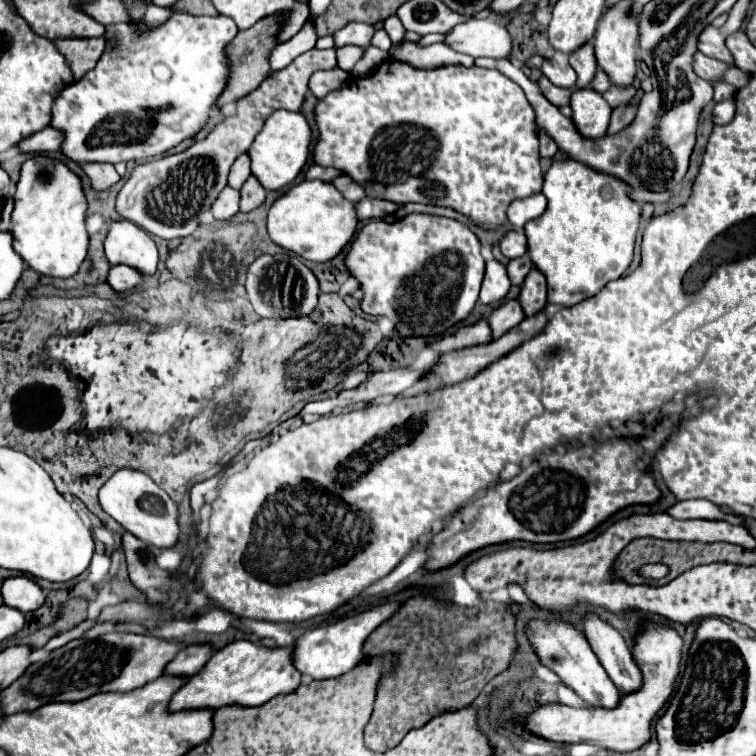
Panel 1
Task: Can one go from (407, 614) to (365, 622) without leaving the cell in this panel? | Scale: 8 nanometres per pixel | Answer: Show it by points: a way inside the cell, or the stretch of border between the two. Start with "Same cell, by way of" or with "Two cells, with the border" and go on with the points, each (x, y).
Two cells, with the border (365, 658), (363, 654), (364, 641), (366, 641), (376, 627), (387, 621), (391, 614), (400, 608), (401, 603)

